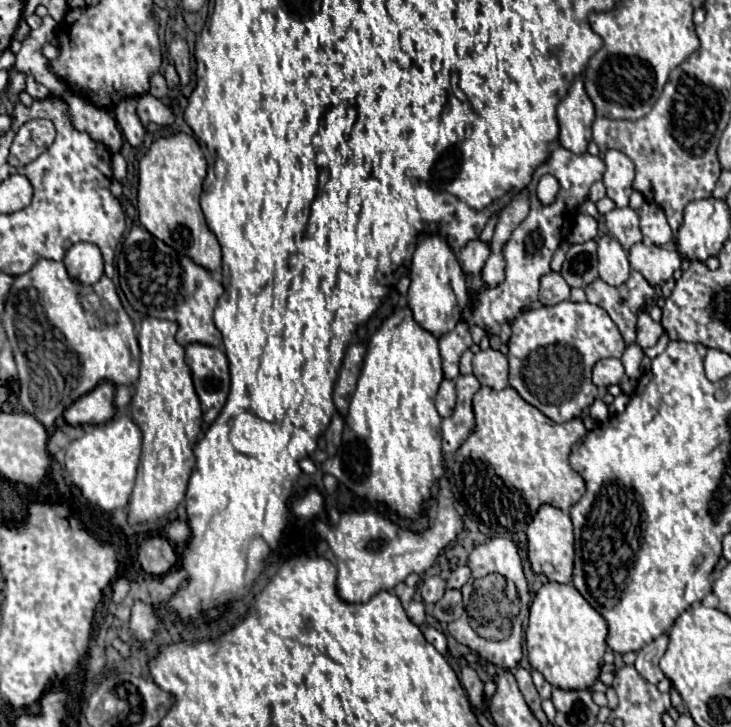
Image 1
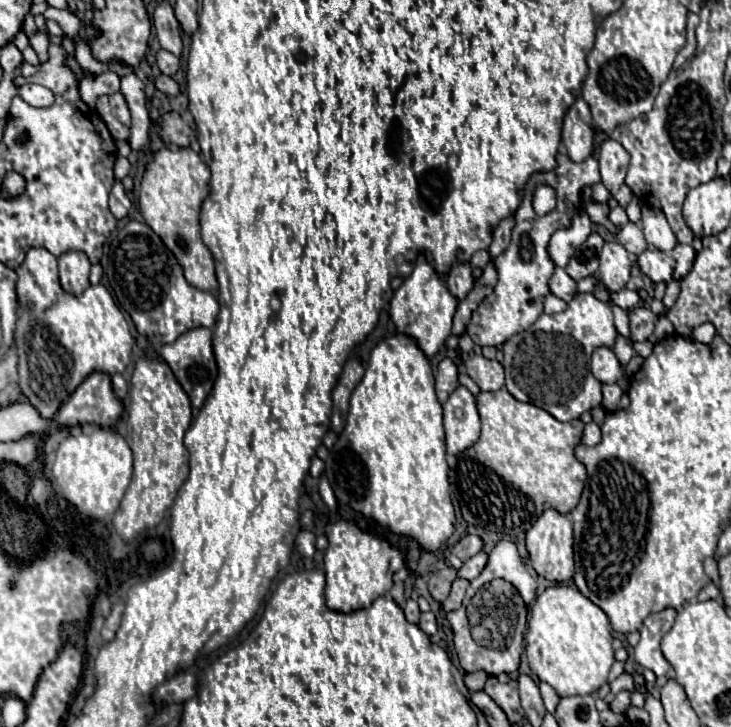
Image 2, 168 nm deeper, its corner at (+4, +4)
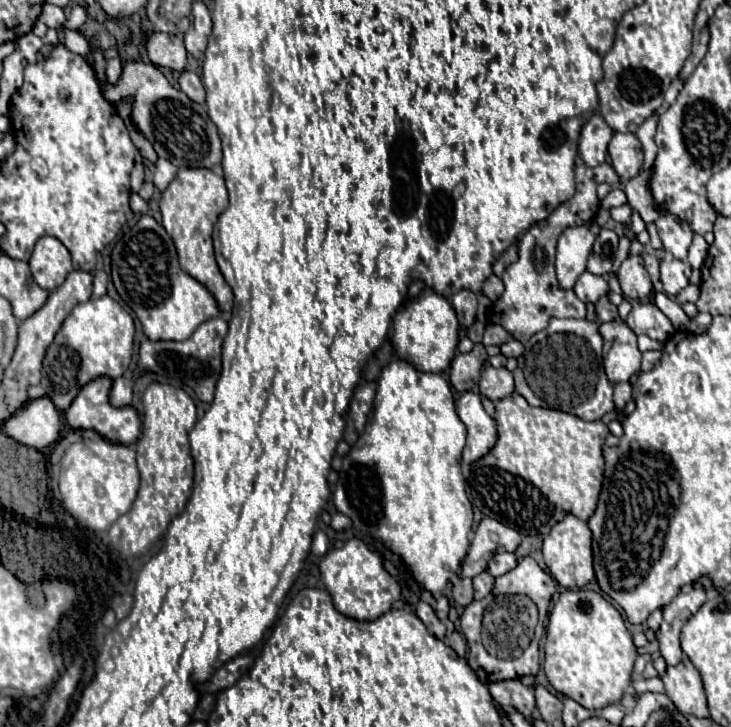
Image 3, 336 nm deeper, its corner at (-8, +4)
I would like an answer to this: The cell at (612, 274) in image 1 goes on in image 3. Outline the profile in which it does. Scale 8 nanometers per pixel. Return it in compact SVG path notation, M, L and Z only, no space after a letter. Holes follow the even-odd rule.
M630 256L622 262L622 266L618 270L618 282L624 292L624 298L628 298L628 300L646 298L654 290L652 280L644 268L642 256Z

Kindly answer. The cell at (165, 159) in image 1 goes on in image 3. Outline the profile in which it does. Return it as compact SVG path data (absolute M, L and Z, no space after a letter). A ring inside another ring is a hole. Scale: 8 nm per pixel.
M182 168L178 170L178 178L168 186L168 190L162 194L160 200L160 212L162 212L162 224L170 238L174 240L178 262L184 272L188 272L192 278L196 278L206 290L216 298L218 308L222 312L232 310L232 288L226 284L216 260L214 260L214 248L212 248L212 228L218 220L218 216L228 206L228 192L222 176L216 176L208 168Z

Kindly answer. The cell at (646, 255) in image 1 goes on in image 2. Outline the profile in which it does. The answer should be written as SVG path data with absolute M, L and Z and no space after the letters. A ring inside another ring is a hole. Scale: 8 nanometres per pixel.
M646 248L642 254L638 254L638 268L642 274L646 274L652 282L670 282L672 270L676 266L674 258L658 248Z

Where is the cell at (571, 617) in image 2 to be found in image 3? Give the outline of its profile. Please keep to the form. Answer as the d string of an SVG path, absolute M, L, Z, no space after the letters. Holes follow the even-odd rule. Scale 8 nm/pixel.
M562 590L558 602L550 612L550 622L546 628L546 646L544 646L544 670L548 682L566 698L576 700L588 710L602 710L610 704L622 700L624 690L632 682L634 660L638 652L632 642L622 614L598 592L592 590Z

